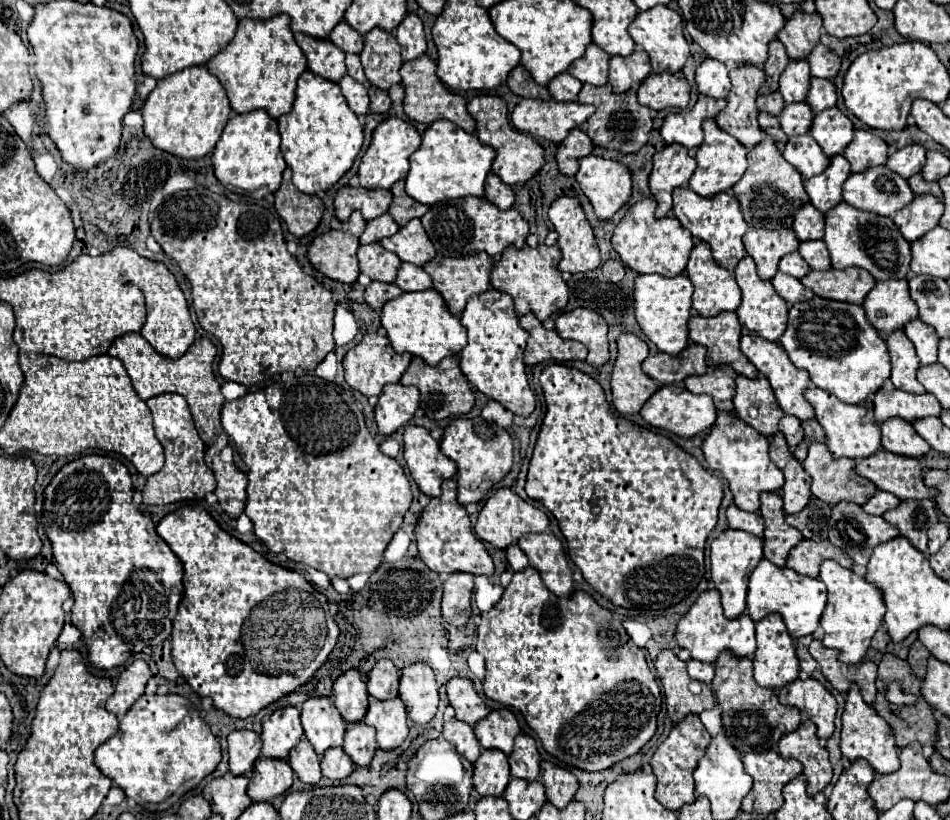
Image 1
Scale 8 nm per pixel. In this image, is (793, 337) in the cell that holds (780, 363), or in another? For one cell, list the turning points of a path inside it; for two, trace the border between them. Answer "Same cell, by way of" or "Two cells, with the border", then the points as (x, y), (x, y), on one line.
Two cells, with the border (779, 341), (792, 364), (809, 372), (811, 383)

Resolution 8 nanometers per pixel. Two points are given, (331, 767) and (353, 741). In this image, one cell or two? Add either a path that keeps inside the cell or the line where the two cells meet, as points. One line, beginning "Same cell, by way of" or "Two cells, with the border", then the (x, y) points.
Two cells, with the border (342, 747), (343, 751), (346, 752), (348, 756), (350, 756), (351, 761), (354, 763), (354, 766)

